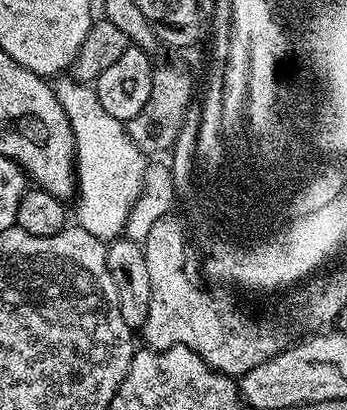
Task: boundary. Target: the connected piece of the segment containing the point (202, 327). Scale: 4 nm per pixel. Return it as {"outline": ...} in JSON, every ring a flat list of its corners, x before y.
{"outline":[[168,212,158,219,142,244,152,293,150,312,142,327,144,338,148,341,145,343,154,350,185,346,200,355,206,365,229,376,243,376,258,368,258,364,268,362,287,350,290,339,286,323,251,318,230,299,211,294,211,289,205,288,195,278,196,283,188,275,188,246,184,243,186,226,173,214]]}

